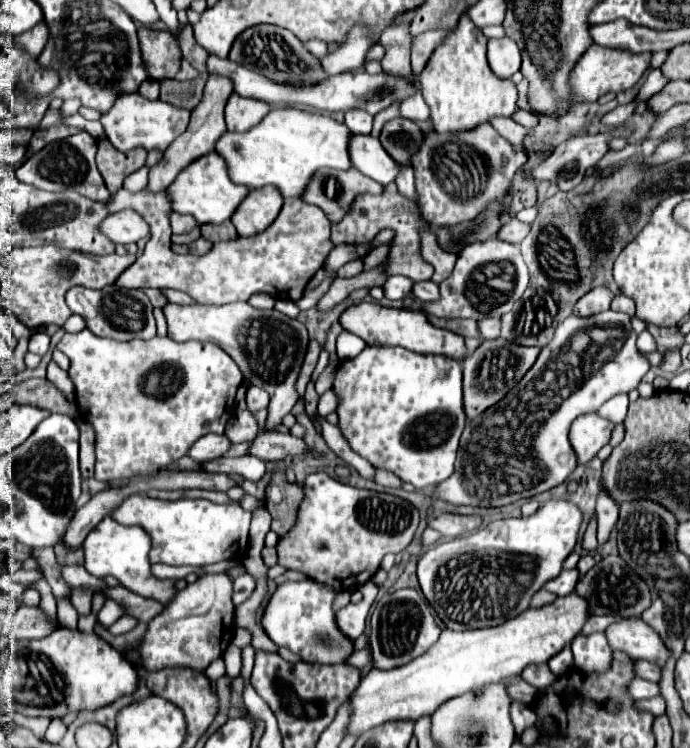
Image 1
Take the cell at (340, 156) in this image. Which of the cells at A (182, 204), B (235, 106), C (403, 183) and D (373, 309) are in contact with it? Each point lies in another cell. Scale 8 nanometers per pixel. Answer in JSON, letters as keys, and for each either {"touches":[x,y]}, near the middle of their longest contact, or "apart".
{"A":{"touches":[227,171]},"B":{"touches":[253,126]},"C":"apart","D":"apart"}

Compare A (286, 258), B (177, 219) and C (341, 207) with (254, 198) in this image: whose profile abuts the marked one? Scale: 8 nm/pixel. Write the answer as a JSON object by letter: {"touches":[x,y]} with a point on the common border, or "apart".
{"A":{"touches":[266,227]},"B":"apart","C":"apart"}

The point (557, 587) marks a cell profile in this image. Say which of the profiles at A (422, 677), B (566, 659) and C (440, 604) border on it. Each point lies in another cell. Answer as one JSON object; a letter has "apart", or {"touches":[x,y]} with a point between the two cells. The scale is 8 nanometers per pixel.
{"A":{"touches":[565,595]},"B":"apart","C":{"touches":[551,578]}}

